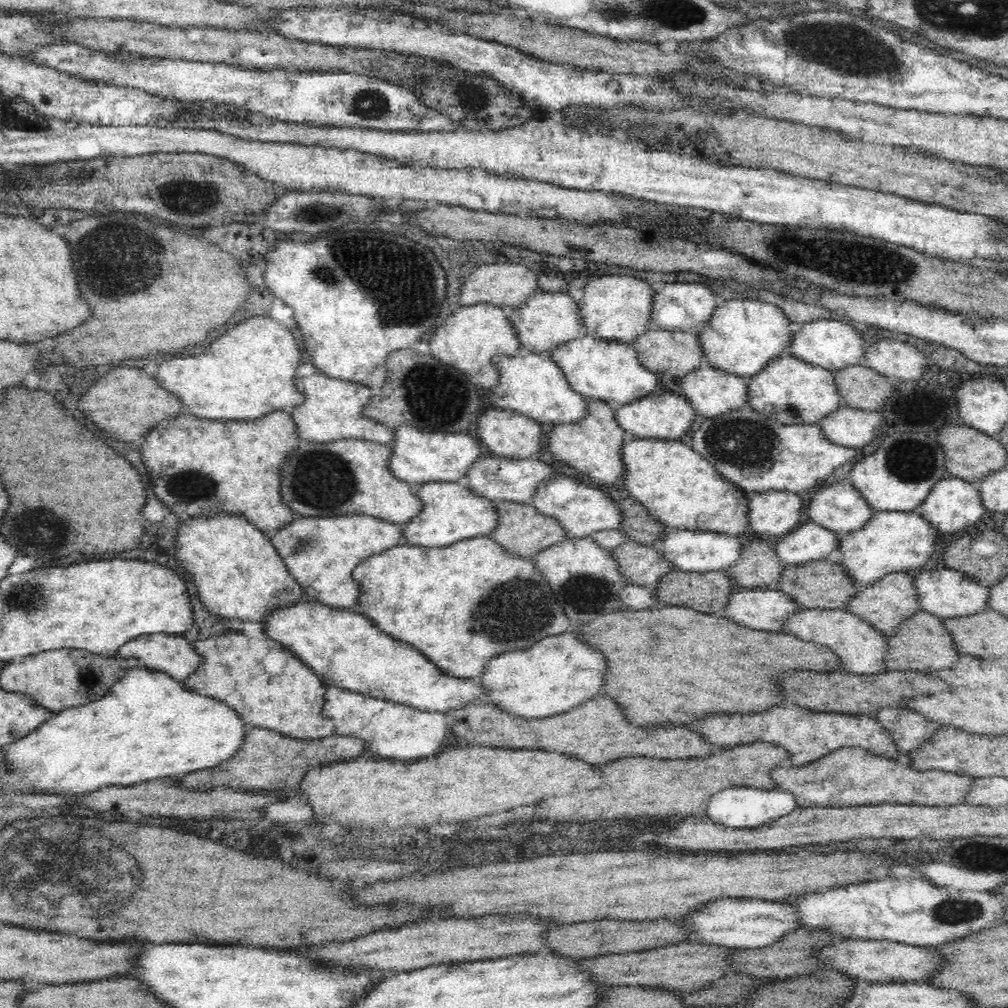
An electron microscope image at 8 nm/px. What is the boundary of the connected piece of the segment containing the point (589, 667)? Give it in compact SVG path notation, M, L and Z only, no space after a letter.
M573 631L560 636L547 636L532 648L518 652L504 652L486 662L478 679L486 695L483 701L492 703L511 715L527 719L542 719L566 712L584 700L594 698L604 680L604 655L586 644L578 642Z

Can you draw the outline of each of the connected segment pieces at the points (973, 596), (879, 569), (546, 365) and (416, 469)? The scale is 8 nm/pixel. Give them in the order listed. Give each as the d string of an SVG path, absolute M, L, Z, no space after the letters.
M927 569L917 580L914 580L916 602L920 611L929 612L938 618L968 616L987 608L988 587L973 582L966 574L954 569Z
M897 510L873 511L870 520L858 530L839 535L838 549L844 568L852 585L861 590L880 580L882 576L894 572L911 572L925 567L931 560L935 549L937 530L916 510L898 512Z
M521 352L515 356L494 356L498 384L492 390L492 402L498 408L537 420L539 423L568 424L586 416L586 401L566 383L560 367L548 355Z
M406 425L394 429L394 440L390 445L392 453L386 462L386 468L398 480L414 488L426 482L456 482L465 476L474 460L485 455L475 436L422 432L416 427Z

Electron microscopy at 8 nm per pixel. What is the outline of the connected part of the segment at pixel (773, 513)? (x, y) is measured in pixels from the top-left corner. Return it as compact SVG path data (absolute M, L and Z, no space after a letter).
M782 490L750 494L746 514L749 532L782 536L798 528L802 500L799 493Z

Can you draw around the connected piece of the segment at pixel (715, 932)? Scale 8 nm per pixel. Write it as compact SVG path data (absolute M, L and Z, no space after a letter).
M724 897L707 905L694 916L680 919L693 924L696 933L691 934L690 942L719 944L737 950L766 948L780 942L789 932L806 927L802 911L791 903Z

